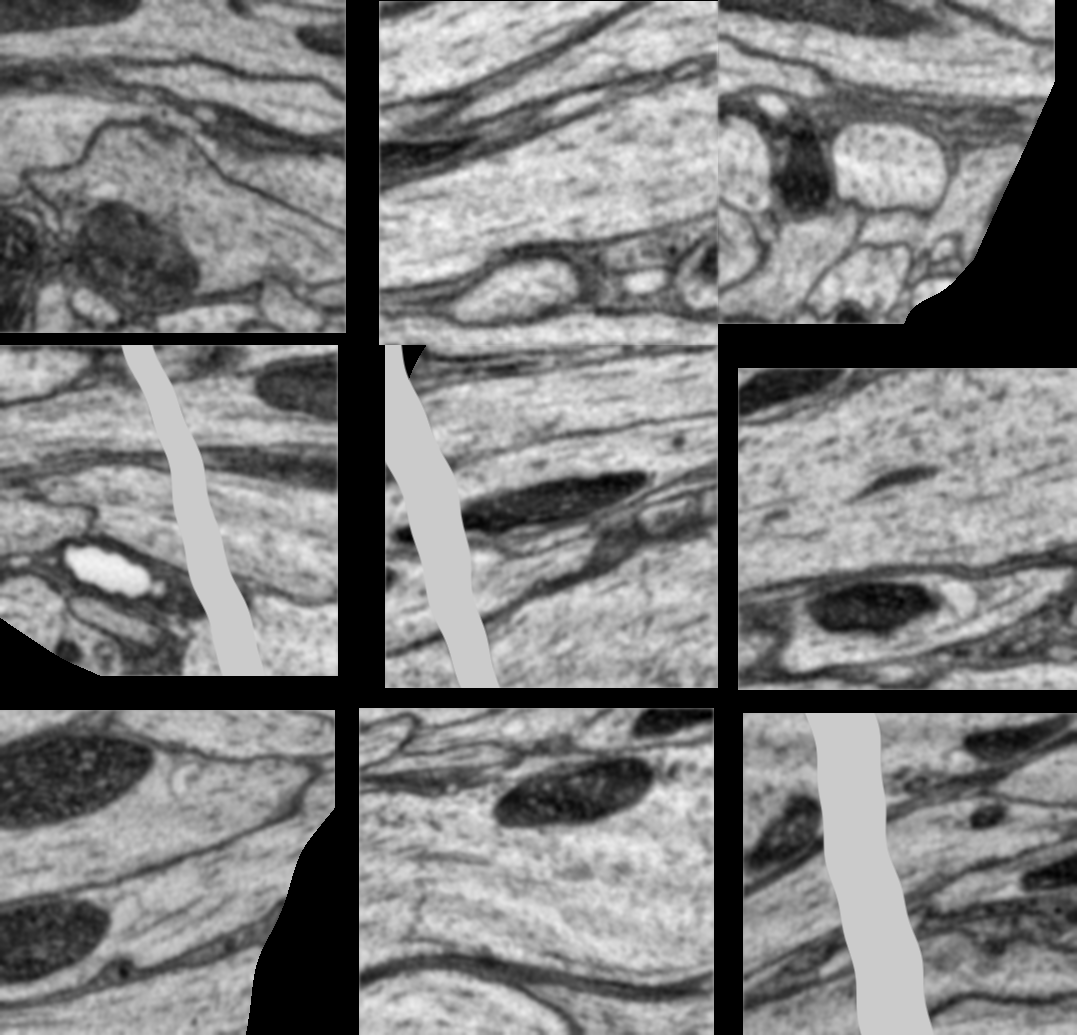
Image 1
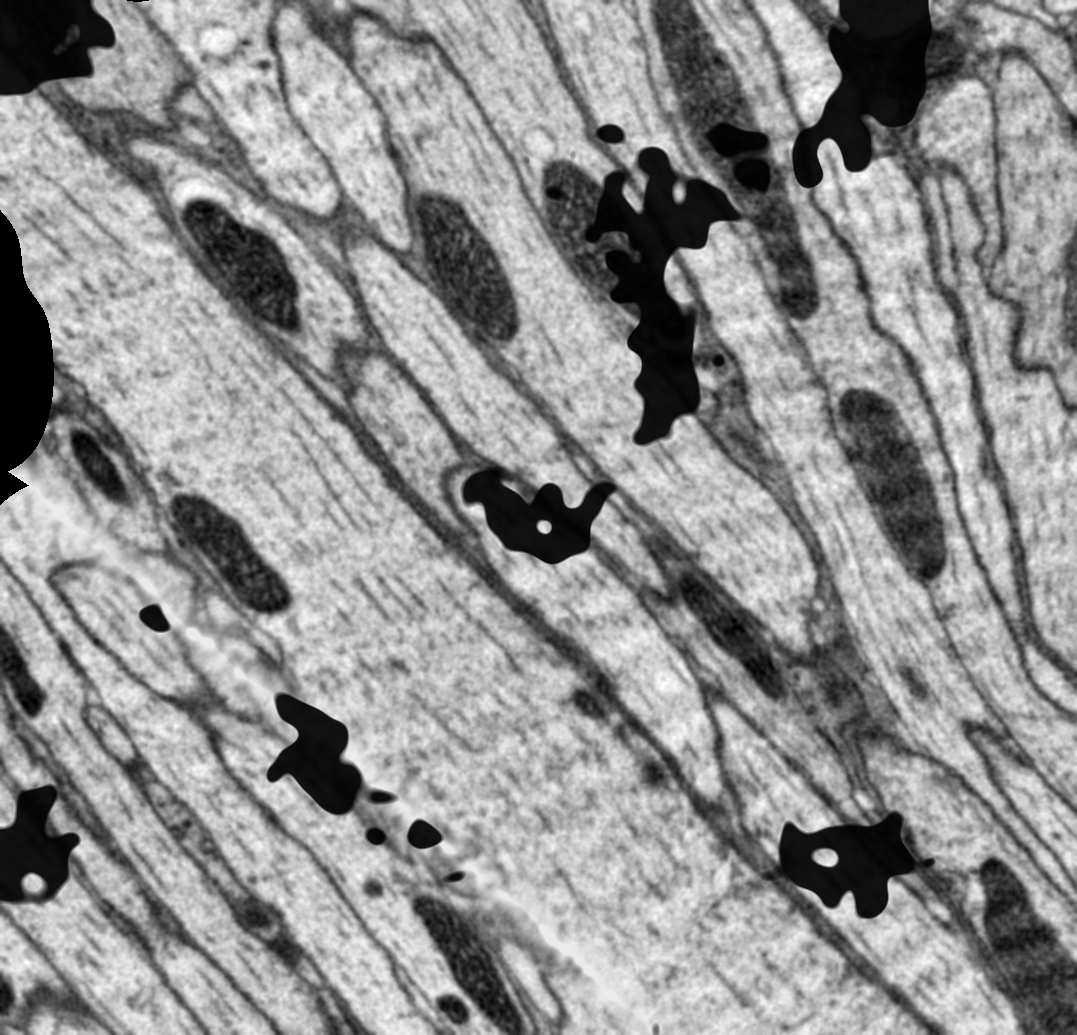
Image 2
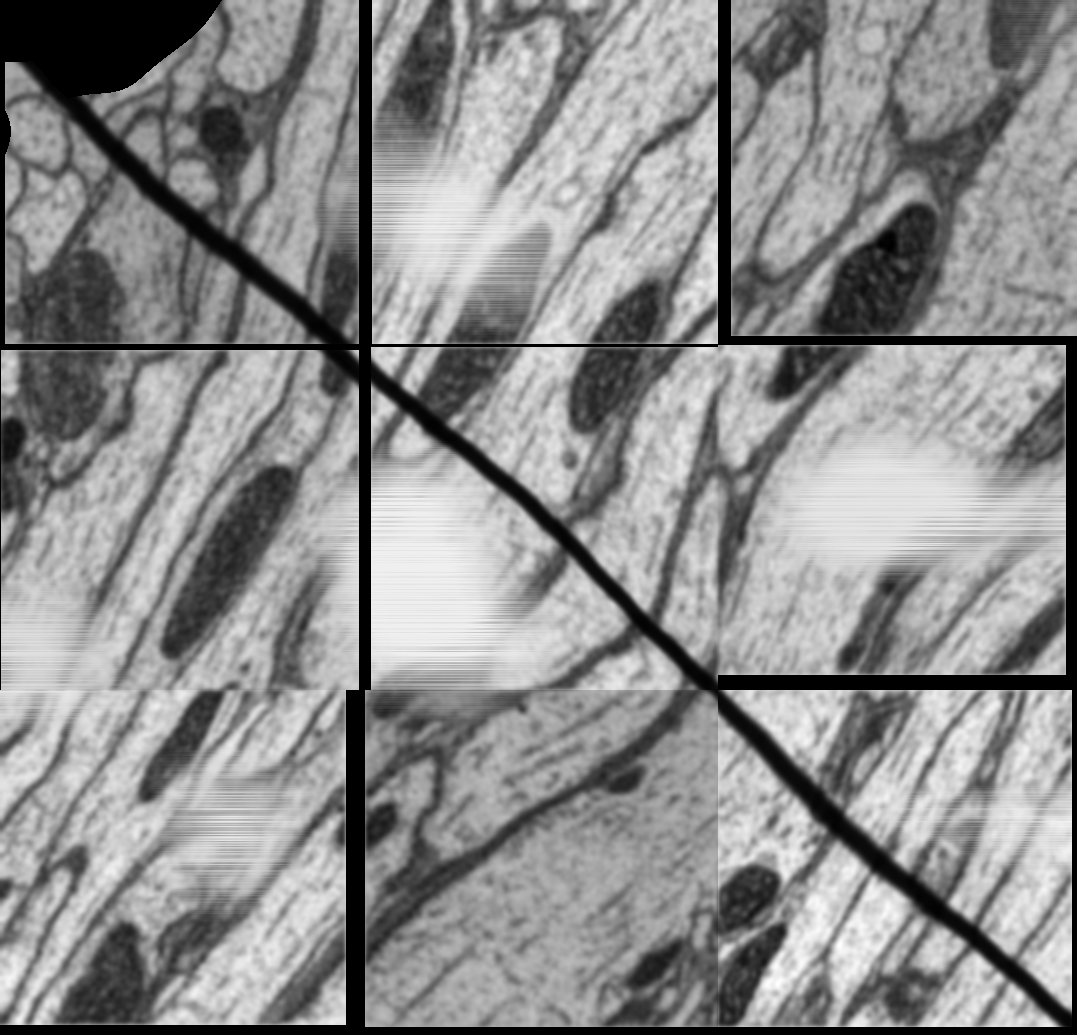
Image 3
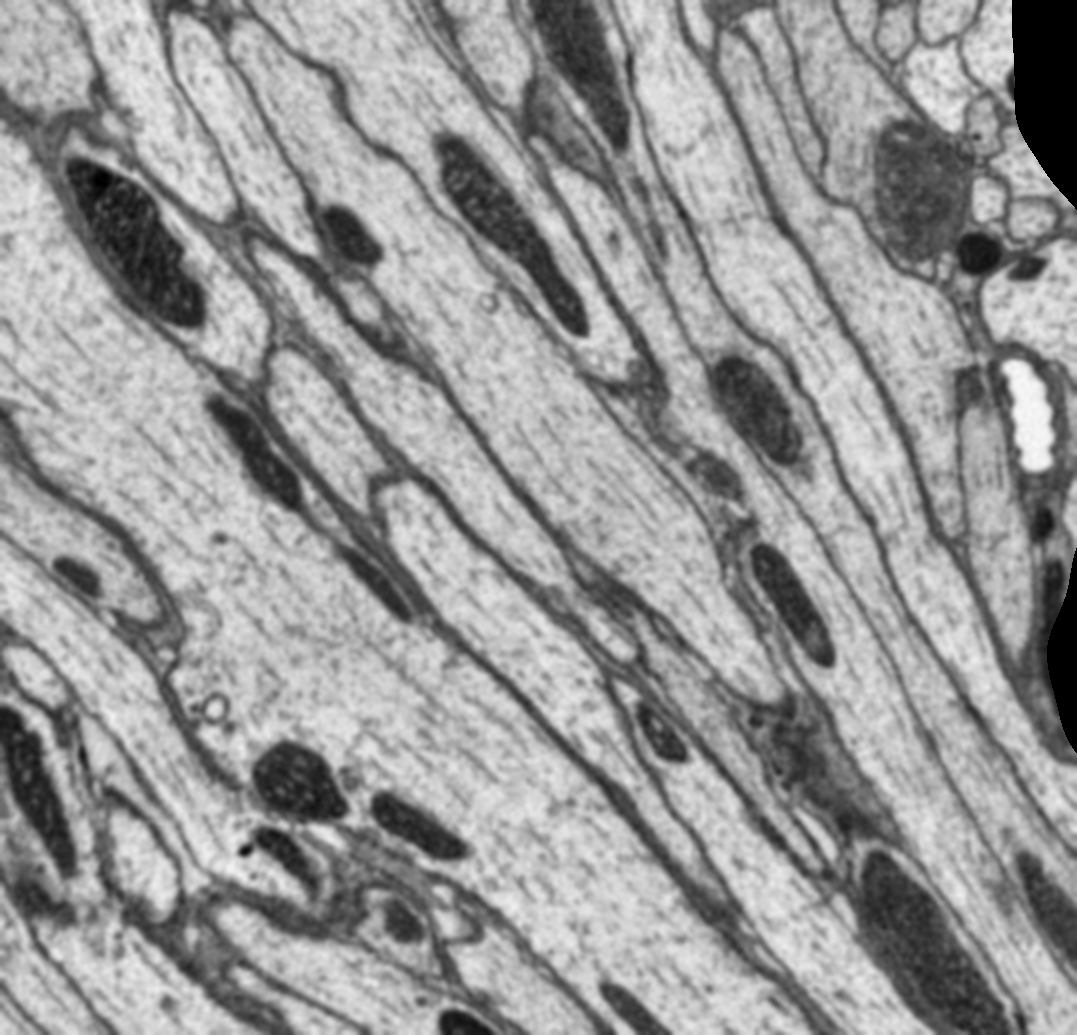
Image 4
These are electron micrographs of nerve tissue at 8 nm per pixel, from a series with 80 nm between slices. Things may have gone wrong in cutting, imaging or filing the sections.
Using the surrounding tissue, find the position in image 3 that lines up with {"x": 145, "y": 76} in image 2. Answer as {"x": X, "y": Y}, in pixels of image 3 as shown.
{"x": 931, "y": 68}

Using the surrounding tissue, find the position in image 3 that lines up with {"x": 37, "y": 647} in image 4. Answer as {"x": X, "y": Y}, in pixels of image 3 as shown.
{"x": 961, "y": 718}

